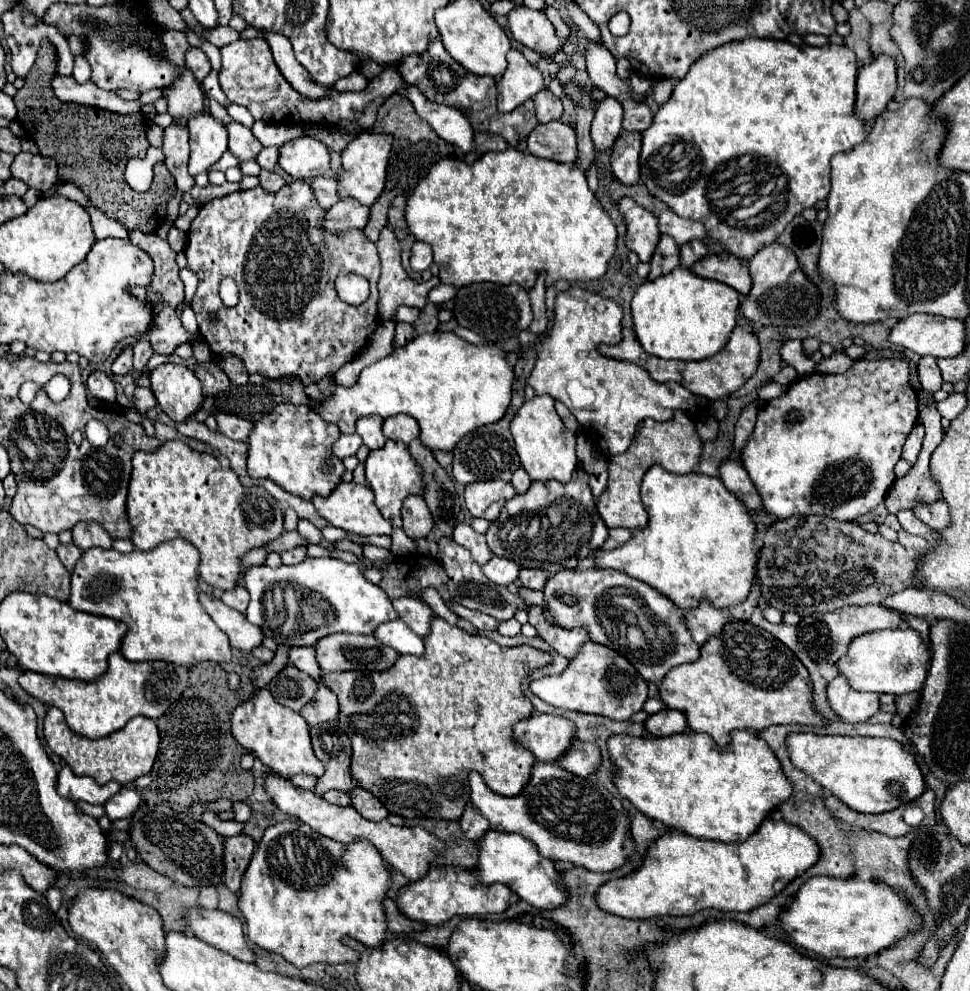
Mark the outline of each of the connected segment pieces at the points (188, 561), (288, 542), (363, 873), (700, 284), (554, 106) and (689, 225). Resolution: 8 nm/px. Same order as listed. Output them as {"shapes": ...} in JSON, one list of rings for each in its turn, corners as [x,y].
{"shapes":[[[[182,538],[166,540],[154,550],[142,552],[134,550],[130,554],[122,554],[116,550],[90,548],[82,552],[82,560],[74,566],[72,582],[70,582],[70,600],[68,604],[74,610],[118,618],[128,624],[128,632],[122,640],[120,654],[130,662],[144,660],[164,660],[182,666],[194,666],[198,662],[228,662],[232,658],[232,648],[228,644],[228,636],[220,632],[214,620],[204,612],[198,602],[198,550]]],[[[284,532],[278,540],[266,544],[266,546],[262,546],[262,548],[268,550],[268,552],[284,552],[284,550],[288,550],[290,546],[298,546],[298,544],[306,546],[306,542],[298,536],[298,532]]],[[[286,820],[270,826],[258,842],[242,876],[238,908],[246,918],[248,938],[298,968],[316,962],[356,962],[358,952],[344,946],[342,936],[350,936],[368,948],[384,942],[382,900],[388,886],[386,862],[370,842],[340,844],[316,834],[300,820]]],[[[676,268],[670,274],[664,274],[656,280],[646,280],[632,298],[632,318],[634,318],[634,332],[638,342],[650,356],[658,358],[672,358],[672,360],[702,360],[710,358],[726,346],[738,316],[740,294],[716,280],[706,280],[692,274],[688,268]]],[[[540,90],[534,96],[534,104],[536,104],[536,116],[540,122],[552,122],[552,120],[560,120],[562,116],[562,100],[558,96],[554,96],[550,90]]],[[[662,210],[656,218],[660,232],[672,236],[678,244],[686,244],[690,240],[706,240],[706,230],[700,222],[680,218],[672,210]]]]}

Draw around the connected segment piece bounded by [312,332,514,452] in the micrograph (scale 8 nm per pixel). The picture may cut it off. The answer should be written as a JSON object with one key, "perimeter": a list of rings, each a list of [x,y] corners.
{"perimeter":[[[454,332],[418,334],[410,344],[366,366],[354,386],[338,386],[328,400],[312,410],[336,424],[342,434],[352,434],[358,418],[378,414],[410,414],[420,424],[420,442],[430,452],[452,452],[474,428],[500,420],[512,396],[512,368],[500,346],[476,346]]]}

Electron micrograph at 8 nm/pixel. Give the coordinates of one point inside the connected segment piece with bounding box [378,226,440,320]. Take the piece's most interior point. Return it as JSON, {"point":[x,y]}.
{"point":[396,289]}

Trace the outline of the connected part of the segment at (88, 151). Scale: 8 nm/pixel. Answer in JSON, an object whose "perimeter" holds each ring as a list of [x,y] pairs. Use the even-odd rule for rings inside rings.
{"perimeter":[[[44,40],[36,64],[26,76],[24,88],[14,96],[18,122],[24,126],[26,134],[32,136],[40,154],[58,162],[60,182],[78,186],[100,212],[114,218],[124,228],[130,228],[130,186],[124,182],[124,168],[130,158],[146,156],[146,148],[150,146],[144,138],[146,120],[142,114],[120,116],[100,108],[58,100],[52,92],[56,74],[56,48],[50,40]]]}

